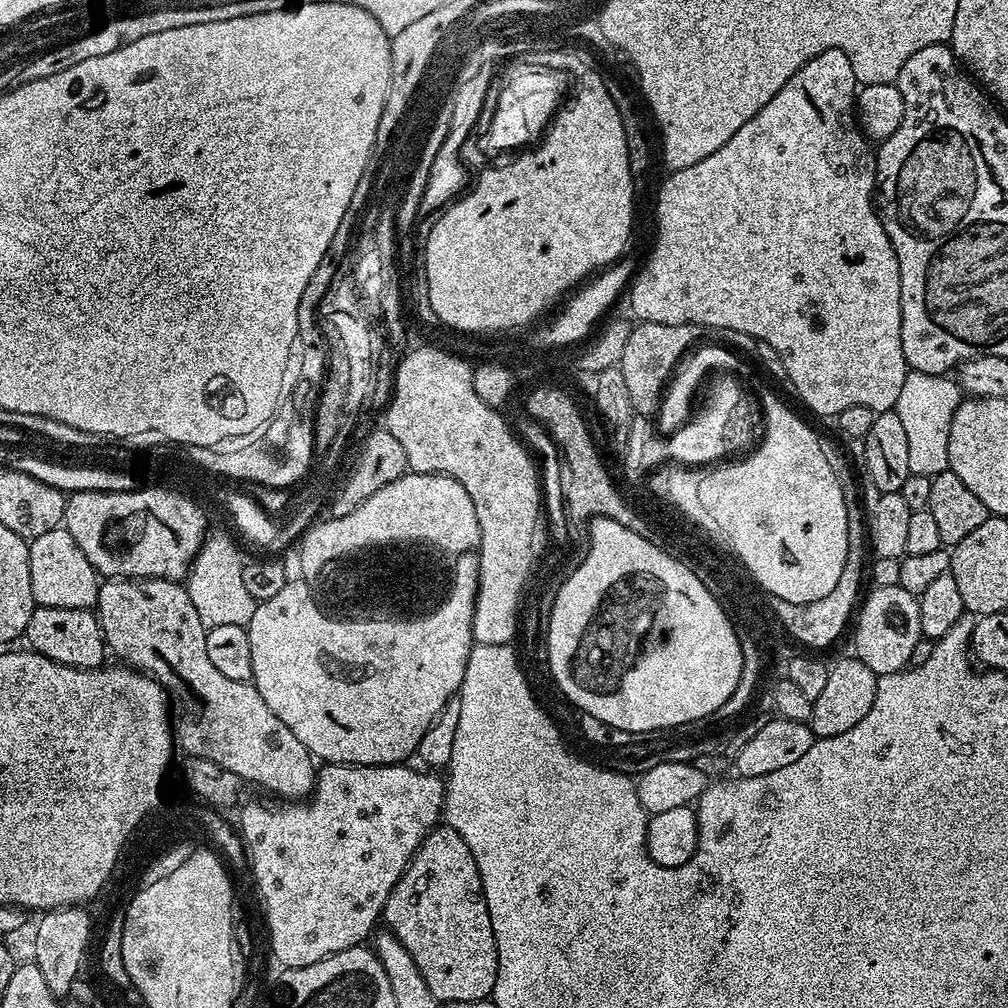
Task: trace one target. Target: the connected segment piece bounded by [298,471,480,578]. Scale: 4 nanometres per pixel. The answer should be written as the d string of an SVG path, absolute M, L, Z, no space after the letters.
M409 471L402 478L382 486L382 490L370 494L370 498L366 498L358 510L346 514L346 518L324 518L312 524L298 540L299 575L304 578L316 576L328 568L328 557L359 548L361 544L400 539L404 542L413 540L423 546L433 544L451 554L473 551L480 542L480 527L470 494L466 494L464 487L449 476Z

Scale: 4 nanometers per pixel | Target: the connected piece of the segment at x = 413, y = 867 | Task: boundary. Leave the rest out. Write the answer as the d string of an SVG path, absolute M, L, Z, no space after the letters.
M437 826L429 832L427 838L420 843L419 850L412 855L402 878L398 878L394 890L390 890L382 920L388 923L385 924L387 931L394 933L398 942L410 950L410 958L414 958L418 974L426 978L426 986L430 986L430 994L434 994L436 1000L447 1005L450 1002L474 1002L491 997L494 982L498 978L494 926L490 922L490 910L486 906L482 878L478 874L474 854L470 854L470 846L466 846L458 830Z

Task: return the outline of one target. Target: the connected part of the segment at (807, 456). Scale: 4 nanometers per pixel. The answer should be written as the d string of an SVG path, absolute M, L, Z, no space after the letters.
M768 392L762 396L762 405L764 413L764 435L751 451L743 458L737 459L737 464L728 464L725 468L722 466L713 467L700 480L698 493L700 495L701 504L711 515L715 525L722 534L729 539L730 546L733 548L736 556L747 568L749 576L770 595L776 595L791 604L809 604L810 602L818 602L822 598L826 598L826 594L830 594L830 590L834 590L834 586L838 586L838 578L841 577L842 570L846 566L846 554L848 553L848 515L846 514L846 502L842 494L842 486L838 486L838 478L834 478L834 470L830 470L830 462L826 462L826 454L824 453L825 445L820 444L818 437L812 433L812 428L804 420L799 420L774 393Z

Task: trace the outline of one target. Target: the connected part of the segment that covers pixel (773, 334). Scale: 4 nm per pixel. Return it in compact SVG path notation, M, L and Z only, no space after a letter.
M826 50L799 68L794 78L790 78L790 82L786 82L786 86L782 86L782 90L778 90L778 94L774 94L774 98L770 98L770 102L766 102L766 106L762 106L730 142L726 142L726 146L714 150L710 158L694 162L694 166L669 171L656 196L656 245L630 284L632 312L637 321L699 324L705 330L738 330L750 334L753 341L774 346L778 358L782 358L784 376L800 395L801 402L810 411L828 418L835 418L850 406L866 406L877 414L893 411L910 371L906 354L902 354L902 290L898 258L882 226L880 213L874 207L876 161L873 149L853 115L857 91L850 58L846 58L842 50Z

